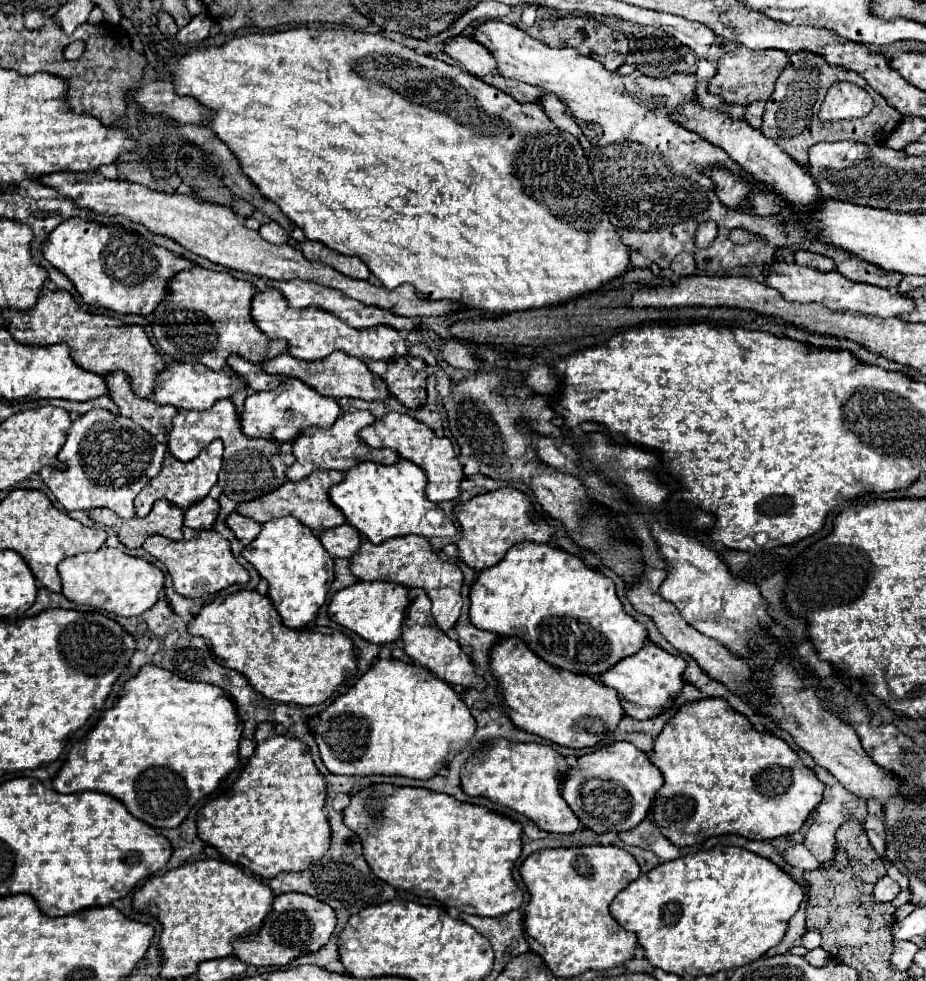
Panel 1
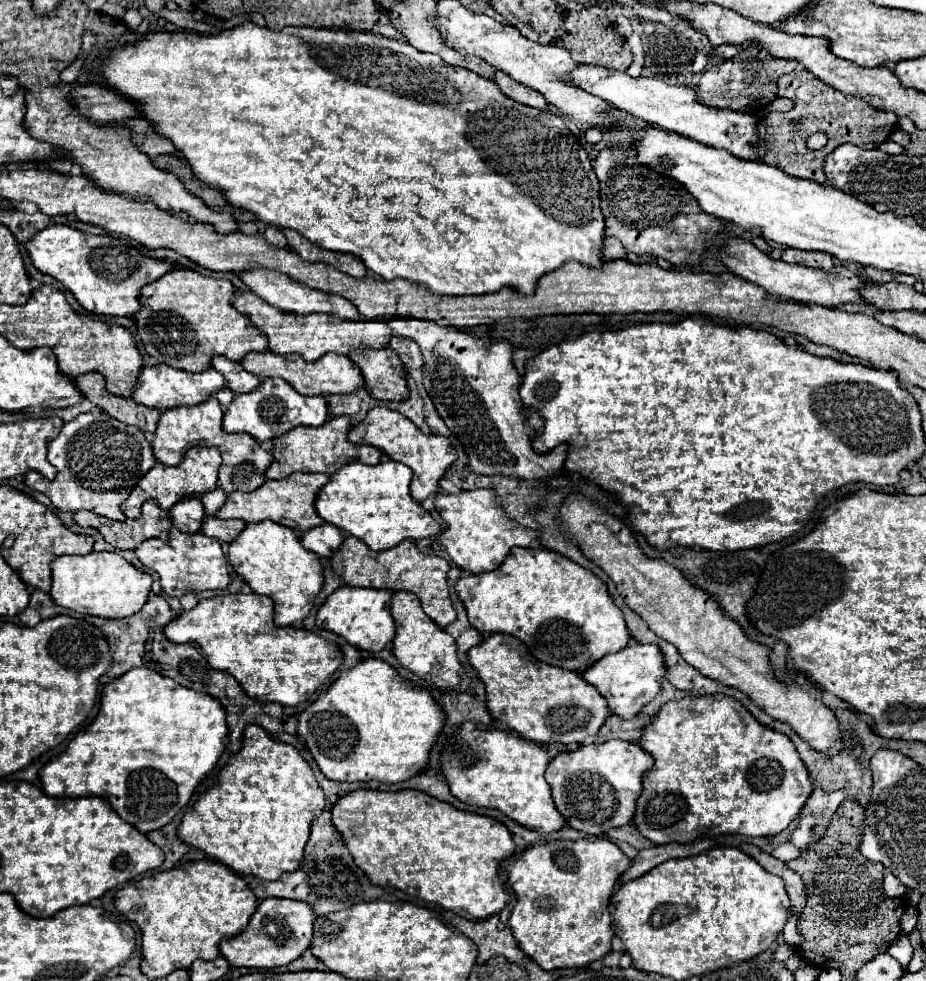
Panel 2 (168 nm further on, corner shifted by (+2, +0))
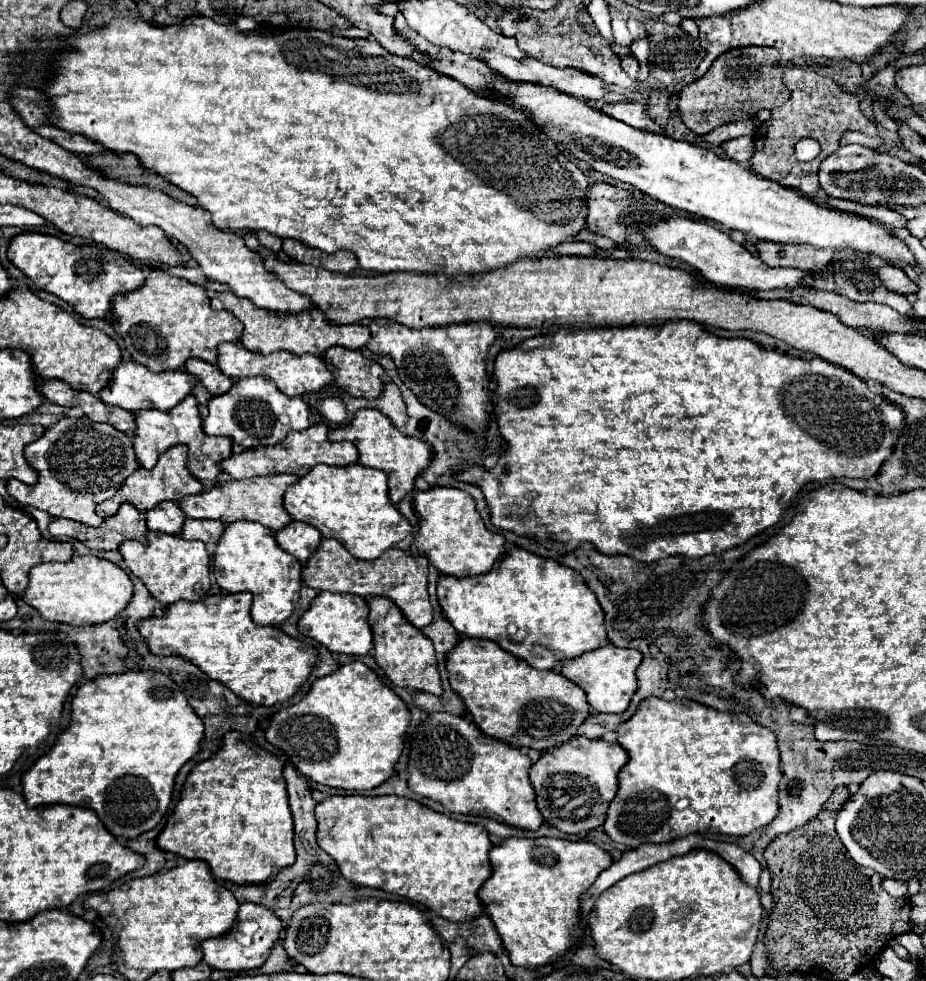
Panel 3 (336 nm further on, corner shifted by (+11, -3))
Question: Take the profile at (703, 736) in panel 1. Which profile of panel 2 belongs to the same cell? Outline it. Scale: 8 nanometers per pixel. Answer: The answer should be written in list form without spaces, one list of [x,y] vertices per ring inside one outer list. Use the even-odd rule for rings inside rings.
[[[688,695],[664,703],[652,723],[642,731],[642,749],[654,757],[654,765],[642,777],[642,793],[636,801],[632,825],[656,845],[719,835],[768,837],[784,831],[800,813],[812,793],[812,785],[794,743],[754,719],[754,715],[728,695]]]

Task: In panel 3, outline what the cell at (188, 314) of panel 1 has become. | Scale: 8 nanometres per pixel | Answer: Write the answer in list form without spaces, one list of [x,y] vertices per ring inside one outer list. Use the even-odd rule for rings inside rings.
[[[151,270],[141,288],[113,296],[111,318],[113,328],[123,336],[131,358],[153,372],[179,370],[189,358],[215,364],[219,344],[237,344],[243,334],[243,324],[231,312],[217,312],[211,308],[209,294],[203,286],[159,270]]]

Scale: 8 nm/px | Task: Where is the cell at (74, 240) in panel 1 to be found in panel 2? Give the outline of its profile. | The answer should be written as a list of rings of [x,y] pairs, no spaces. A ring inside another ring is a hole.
[[[50,225],[38,231],[26,243],[26,251],[40,273],[58,279],[86,311],[96,315],[132,317],[140,309],[140,289],[178,267],[164,259],[144,257],[136,247],[124,245],[118,237],[88,235],[68,225]]]

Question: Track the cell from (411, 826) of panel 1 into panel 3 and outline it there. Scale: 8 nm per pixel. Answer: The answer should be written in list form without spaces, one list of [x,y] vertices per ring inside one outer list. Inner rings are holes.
[[[331,796],[315,806],[315,818],[317,844],[333,856],[341,874],[353,884],[379,888],[415,904],[423,904],[451,922],[465,922],[467,918],[483,914],[479,888],[491,876],[489,850],[493,844],[489,832],[481,824],[453,820],[421,806],[417,800],[401,796]]]

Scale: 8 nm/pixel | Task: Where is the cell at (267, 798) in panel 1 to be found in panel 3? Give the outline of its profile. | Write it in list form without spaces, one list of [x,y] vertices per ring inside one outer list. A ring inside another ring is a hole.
[[[237,732],[223,736],[223,748],[209,760],[199,762],[181,792],[177,810],[173,810],[167,826],[157,838],[157,844],[165,852],[173,852],[183,858],[205,860],[217,880],[231,880],[235,884],[263,884],[269,882],[281,868],[295,862],[293,846],[293,818],[289,812],[289,794],[285,792],[283,762],[265,748],[247,742]]]

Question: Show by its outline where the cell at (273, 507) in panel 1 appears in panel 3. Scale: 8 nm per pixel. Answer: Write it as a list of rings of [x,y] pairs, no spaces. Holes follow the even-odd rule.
[[[273,474],[273,476],[247,478],[247,480],[229,480],[229,482],[221,482],[219,488],[215,486],[207,492],[183,498],[179,506],[189,518],[221,520],[223,524],[231,524],[237,520],[251,520],[277,532],[279,528],[285,528],[287,524],[293,522],[293,518],[283,508],[283,492],[295,482],[299,482],[299,476],[293,476],[293,474]]]

